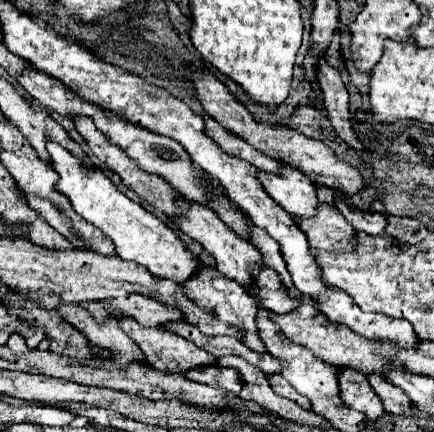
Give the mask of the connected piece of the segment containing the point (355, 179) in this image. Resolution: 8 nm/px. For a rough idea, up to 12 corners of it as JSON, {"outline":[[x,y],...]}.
{"outline":[[212,73],[196,97],[224,129],[314,183],[356,193],[360,173],[322,141],[268,125]]}

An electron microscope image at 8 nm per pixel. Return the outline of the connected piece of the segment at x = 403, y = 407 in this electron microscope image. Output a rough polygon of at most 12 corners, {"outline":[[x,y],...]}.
{"outline":[[368,375],[384,409],[410,415],[410,399],[382,375]]}

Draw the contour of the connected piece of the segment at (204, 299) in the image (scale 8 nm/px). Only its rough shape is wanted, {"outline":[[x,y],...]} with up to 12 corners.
{"outline":[[212,265],[180,283],[204,311],[240,327],[242,343],[266,353],[256,301]]}

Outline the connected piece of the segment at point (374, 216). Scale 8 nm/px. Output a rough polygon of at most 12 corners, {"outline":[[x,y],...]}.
{"outline":[[336,201],[346,221],[368,235],[386,231],[384,213],[352,211],[350,205]]}

